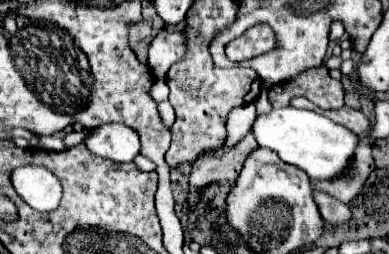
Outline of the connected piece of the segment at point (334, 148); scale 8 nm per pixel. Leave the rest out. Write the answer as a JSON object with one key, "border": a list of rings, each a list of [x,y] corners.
{"border":[[[279,108],[267,114],[257,114],[251,124],[251,132],[261,148],[273,150],[279,158],[291,166],[301,168],[309,178],[331,180],[337,174],[345,172],[351,162],[351,154],[359,142],[359,138],[341,124],[331,122],[329,118],[299,108]]]}

